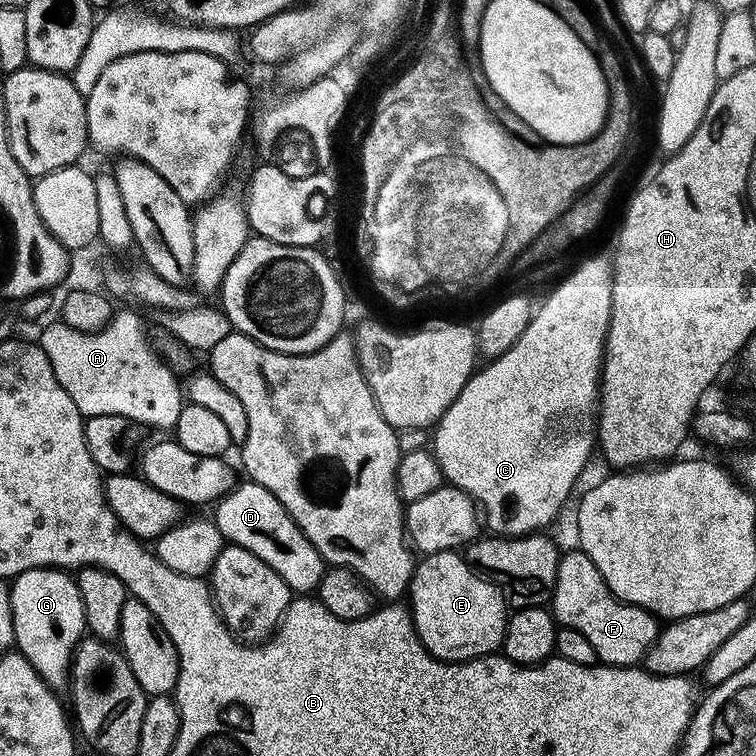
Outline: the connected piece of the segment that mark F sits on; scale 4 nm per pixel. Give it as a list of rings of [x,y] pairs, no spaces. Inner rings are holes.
[[[568,550],[561,555],[550,611],[559,627],[578,630],[578,634],[590,641],[599,663],[610,664],[614,668],[639,665],[661,630],[657,617],[651,612],[627,604],[614,595],[602,574],[598,574],[598,566],[590,562],[583,550]]]

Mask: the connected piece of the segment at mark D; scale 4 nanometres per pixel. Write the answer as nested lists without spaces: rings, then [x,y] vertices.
[[[251,482],[237,483],[228,495],[215,501],[214,519],[216,529],[223,534],[229,545],[245,548],[254,553],[270,570],[277,572],[289,588],[296,594],[312,594],[319,589],[326,571],[326,565],[318,550],[306,538],[306,534],[294,523],[292,516],[260,484]]]

